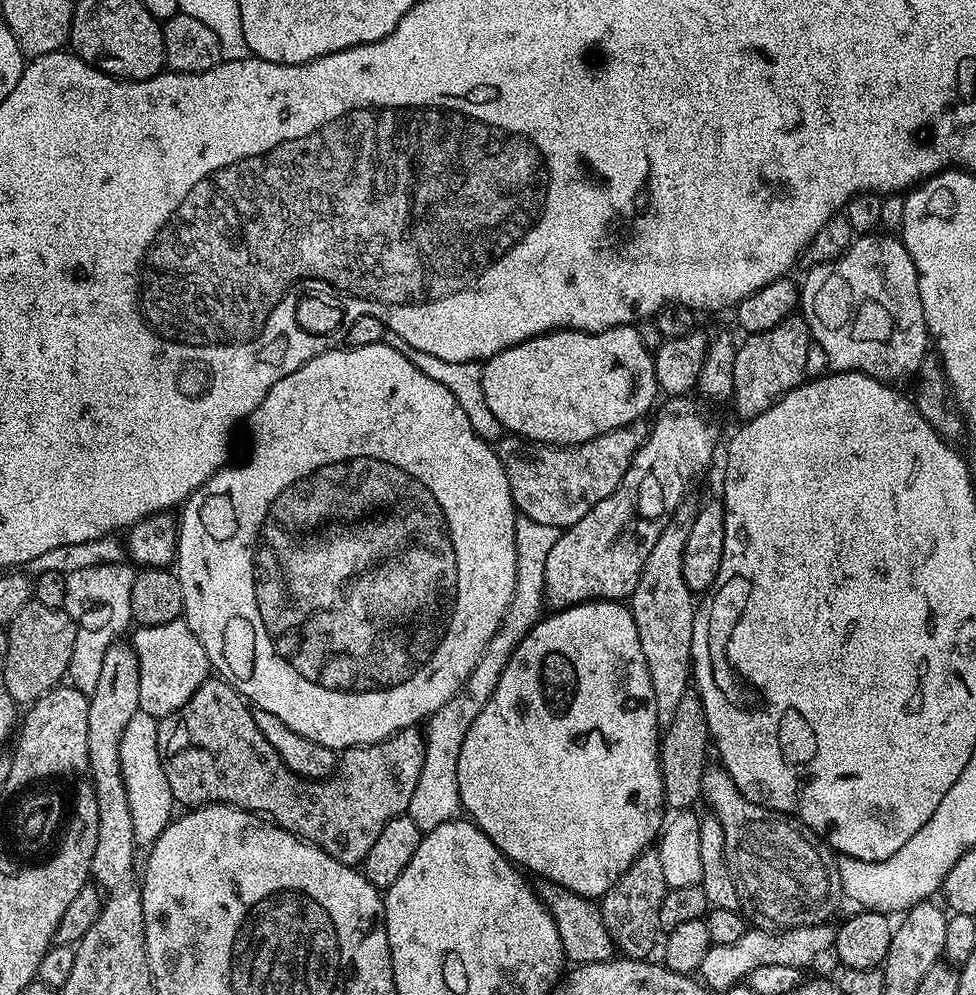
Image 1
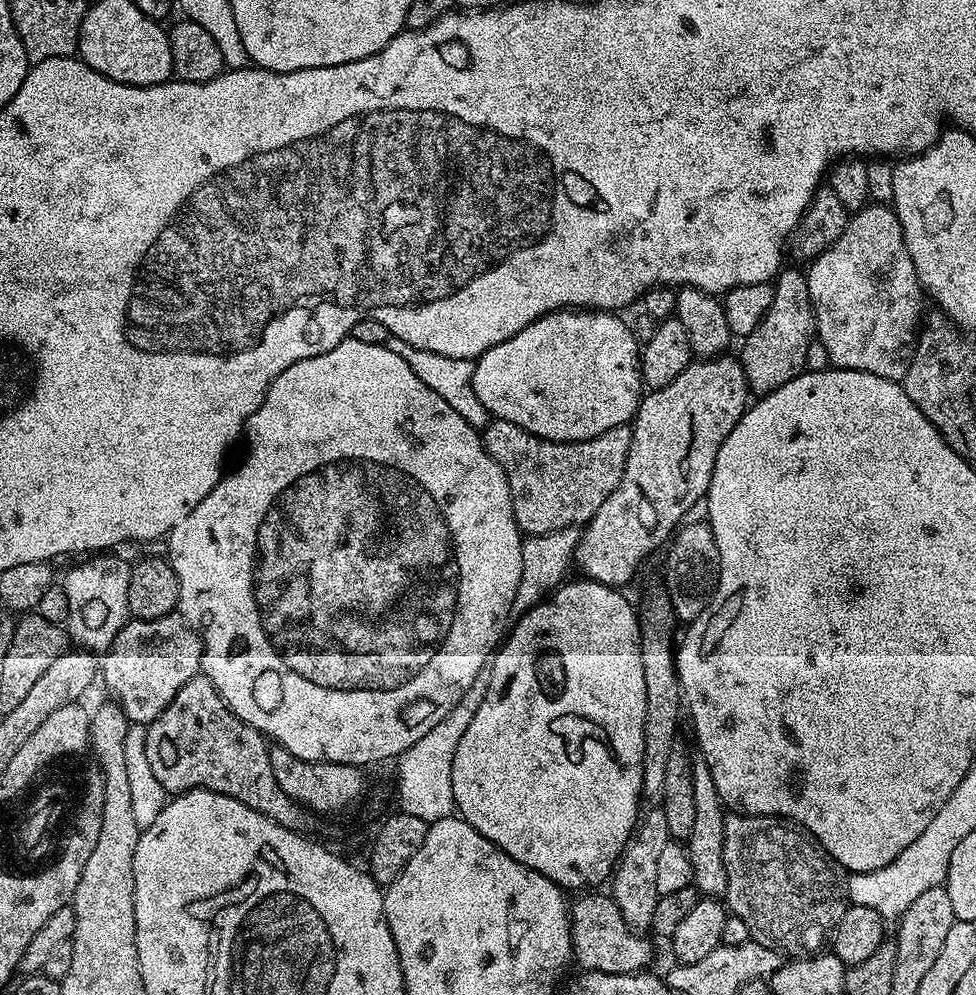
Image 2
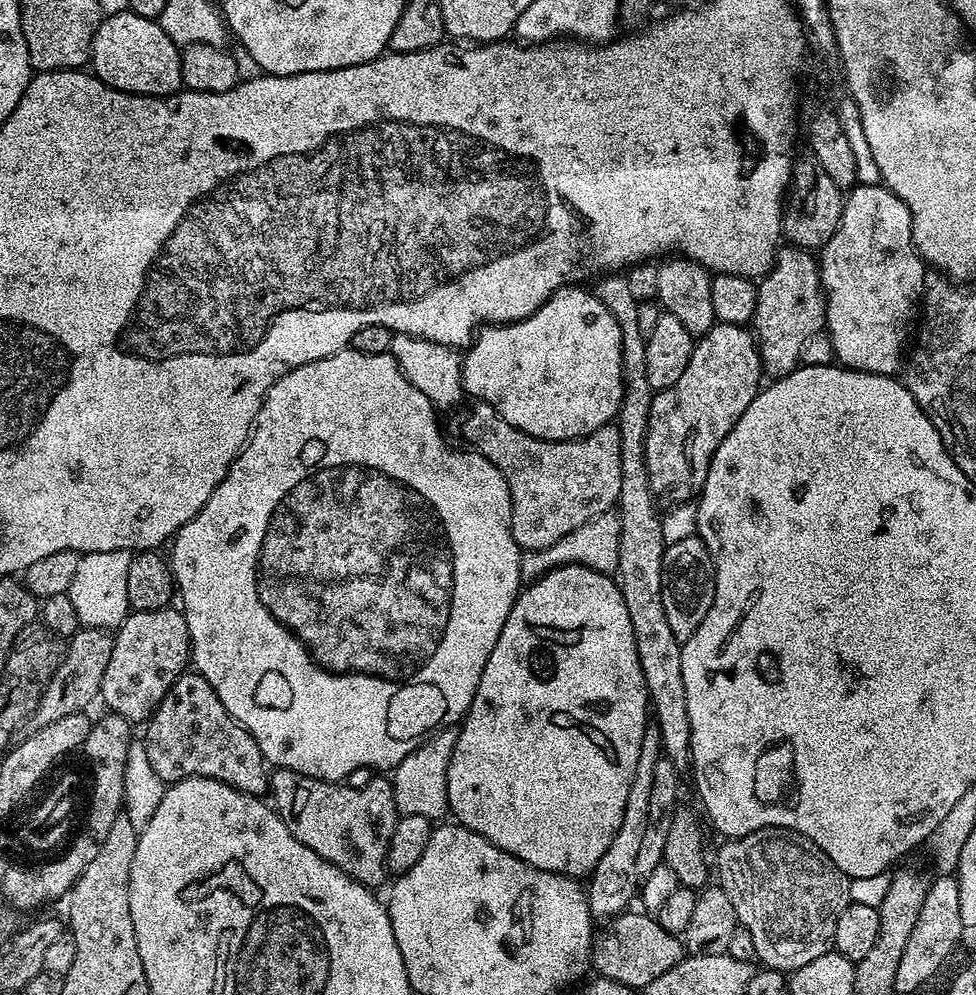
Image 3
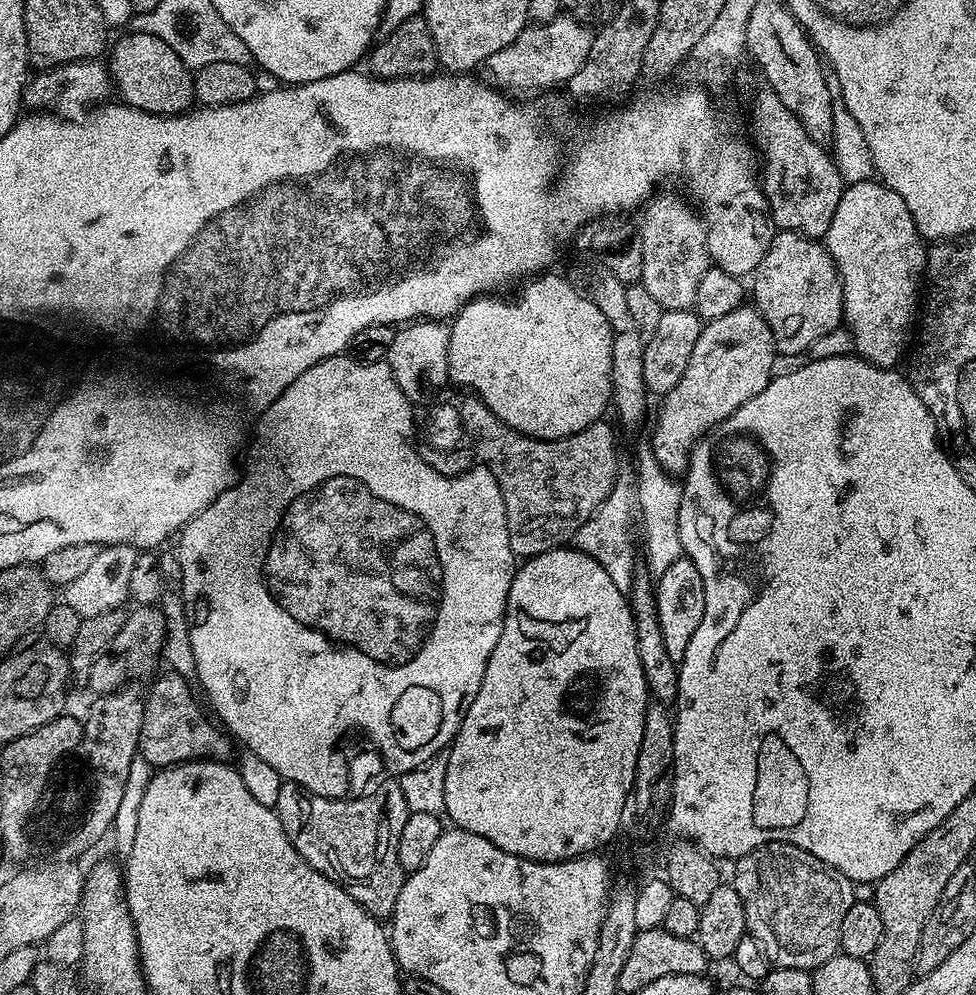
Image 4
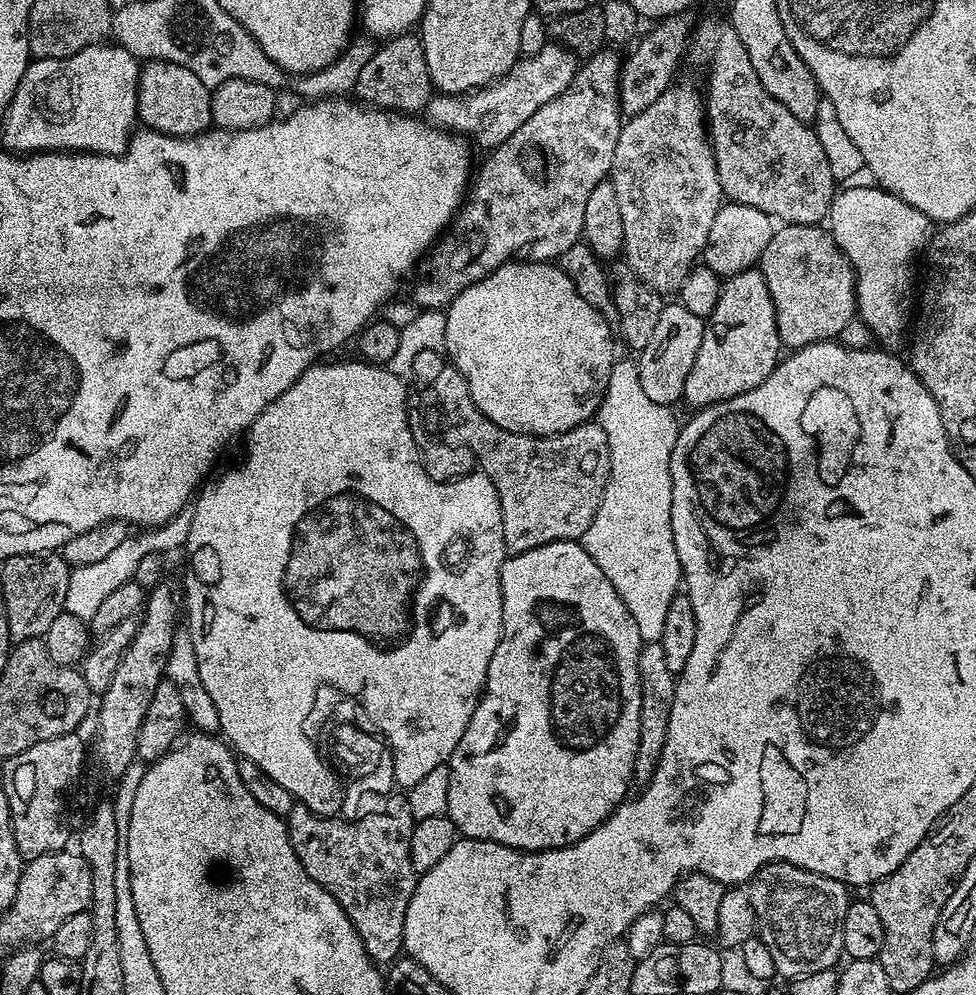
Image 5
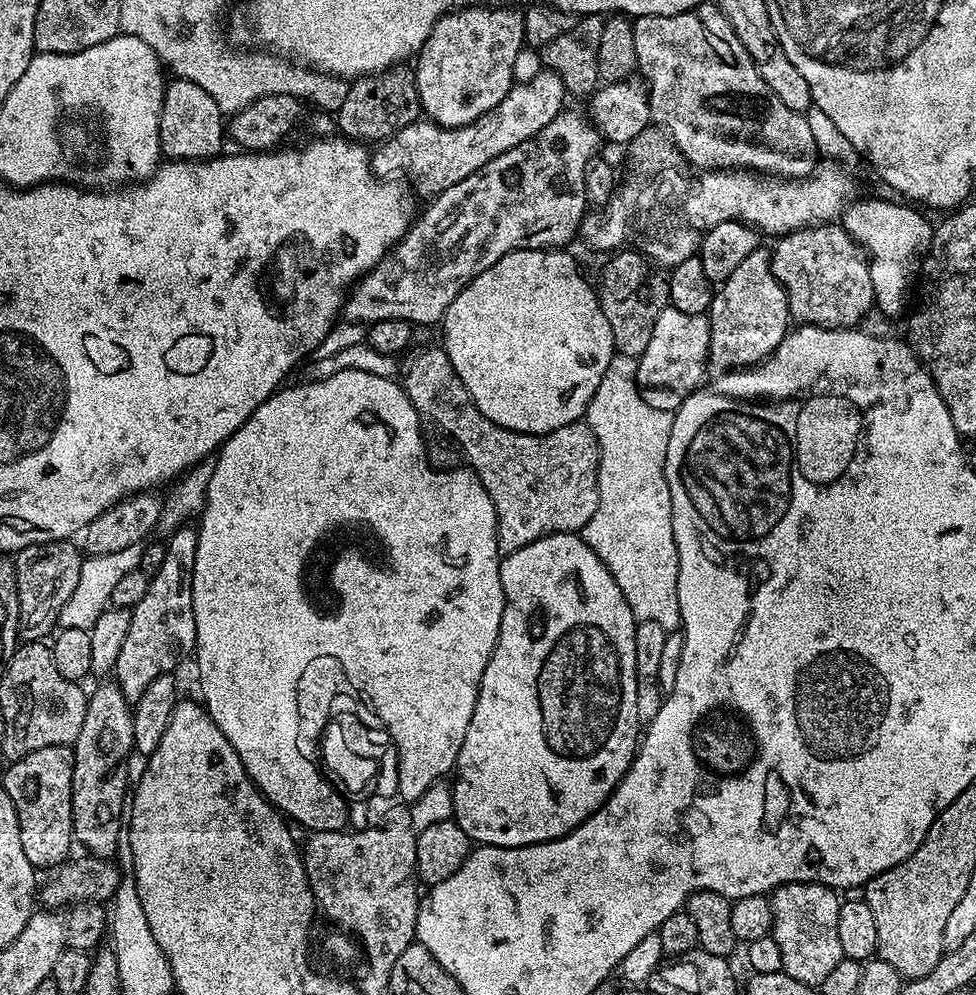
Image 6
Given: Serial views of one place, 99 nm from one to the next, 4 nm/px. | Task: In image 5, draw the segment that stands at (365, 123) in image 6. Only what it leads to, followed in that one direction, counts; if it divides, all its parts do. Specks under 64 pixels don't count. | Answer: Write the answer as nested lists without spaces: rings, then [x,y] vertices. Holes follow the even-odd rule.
[[[405,34],[385,39],[377,47],[374,58],[370,58],[370,62],[366,62],[362,74],[358,74],[358,82],[354,89],[355,99],[359,103],[369,108],[383,108],[386,112],[399,112],[401,114],[423,113],[433,95],[434,89],[430,70],[426,66],[426,50],[422,50],[422,42],[419,35],[416,34]]]

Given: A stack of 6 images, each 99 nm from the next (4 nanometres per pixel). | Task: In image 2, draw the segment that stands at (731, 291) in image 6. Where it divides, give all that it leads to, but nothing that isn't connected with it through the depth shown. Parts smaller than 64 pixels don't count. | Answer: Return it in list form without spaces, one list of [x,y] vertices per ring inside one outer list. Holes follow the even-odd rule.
[[[725,354],[714,356],[711,360],[697,359],[684,367],[682,374],[678,374],[670,386],[653,388],[641,399],[631,421],[632,441],[622,478],[610,498],[598,506],[580,532],[574,564],[576,568],[580,567],[581,577],[617,590],[623,589],[623,584],[635,578],[640,563],[655,548],[665,547],[669,537],[681,527],[686,510],[707,497],[718,450],[722,442],[726,442],[726,434],[730,434],[730,430],[734,430],[737,422],[744,417],[750,404],[748,396],[750,389],[739,359]]]

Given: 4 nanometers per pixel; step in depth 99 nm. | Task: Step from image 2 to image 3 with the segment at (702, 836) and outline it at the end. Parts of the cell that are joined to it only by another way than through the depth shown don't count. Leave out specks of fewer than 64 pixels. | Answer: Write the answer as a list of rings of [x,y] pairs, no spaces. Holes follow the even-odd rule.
[[[604,274],[595,284],[594,291],[598,302],[602,302],[602,306],[606,306],[610,314],[614,314],[614,322],[618,322],[618,330],[622,330],[624,393],[618,417],[622,438],[622,490],[618,501],[618,583],[622,598],[626,602],[626,611],[630,613],[630,626],[634,626],[638,662],[642,666],[642,674],[648,687],[648,699],[656,727],[663,740],[663,755],[665,759],[672,761],[676,770],[684,774],[691,769],[692,743],[689,710],[686,709],[686,686],[682,682],[682,644],[674,638],[670,622],[666,622],[666,610],[662,606],[662,570],[666,547],[664,526],[661,517],[656,517],[656,504],[652,501],[654,493],[644,462],[644,439],[648,433],[654,390],[646,379],[646,346],[638,330],[641,301],[630,294],[627,275]]]

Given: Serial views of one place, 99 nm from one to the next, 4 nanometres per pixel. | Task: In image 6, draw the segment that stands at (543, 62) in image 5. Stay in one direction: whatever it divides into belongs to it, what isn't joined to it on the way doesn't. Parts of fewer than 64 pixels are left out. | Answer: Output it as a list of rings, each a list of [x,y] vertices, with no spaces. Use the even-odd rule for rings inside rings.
[[[547,70],[540,71],[530,81],[517,83],[508,91],[506,98],[502,98],[502,102],[494,106],[494,110],[490,110],[473,124],[461,128],[444,128],[427,118],[410,122],[410,126],[395,132],[377,147],[380,148],[377,152],[371,153],[371,171],[380,178],[409,176],[404,178],[414,185],[417,197],[435,198],[454,186],[454,182],[470,178],[474,170],[482,170],[482,166],[498,158],[498,154],[506,154],[506,150],[522,146],[522,142],[534,138],[538,130],[550,126],[550,122],[554,122],[554,118],[558,118],[558,114],[565,111],[564,100],[566,101],[566,93],[562,78]]]

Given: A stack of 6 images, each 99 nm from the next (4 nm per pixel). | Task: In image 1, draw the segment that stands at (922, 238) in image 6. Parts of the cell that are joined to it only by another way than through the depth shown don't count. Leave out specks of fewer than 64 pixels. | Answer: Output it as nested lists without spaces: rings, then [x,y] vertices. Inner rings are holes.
[[[892,234],[857,235],[837,260],[809,268],[805,276],[808,277],[804,284],[802,280],[799,285],[798,308],[808,323],[814,343],[826,350],[829,369],[861,372],[893,386],[900,386],[903,380],[911,381],[919,373],[930,352],[930,337],[918,294],[918,274],[903,240]]]

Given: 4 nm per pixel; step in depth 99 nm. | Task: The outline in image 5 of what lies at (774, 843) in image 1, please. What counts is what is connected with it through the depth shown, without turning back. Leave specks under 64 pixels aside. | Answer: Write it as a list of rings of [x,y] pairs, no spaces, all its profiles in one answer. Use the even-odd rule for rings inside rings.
[[[778,863],[759,868],[746,891],[754,906],[756,931],[760,940],[770,946],[770,955],[781,977],[814,974],[841,963],[842,922],[850,903],[849,885],[793,864]]]

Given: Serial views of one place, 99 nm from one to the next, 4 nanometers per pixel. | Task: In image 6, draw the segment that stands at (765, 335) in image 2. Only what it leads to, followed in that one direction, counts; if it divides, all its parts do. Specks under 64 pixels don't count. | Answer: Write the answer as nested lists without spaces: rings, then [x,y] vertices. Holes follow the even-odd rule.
[[[829,222],[827,224],[814,224],[811,228],[800,228],[797,232],[787,232],[786,235],[779,237],[773,244],[776,245],[771,245],[770,248],[772,253],[772,273],[774,274],[774,278],[778,278],[778,282],[786,290],[790,314],[792,315],[792,320],[795,321],[797,325],[813,324],[819,328],[855,328],[859,325],[864,315],[873,311],[876,303],[876,295],[874,294],[874,282],[870,282],[870,266],[868,265],[867,255],[864,249],[860,247],[859,242],[839,223]]]

